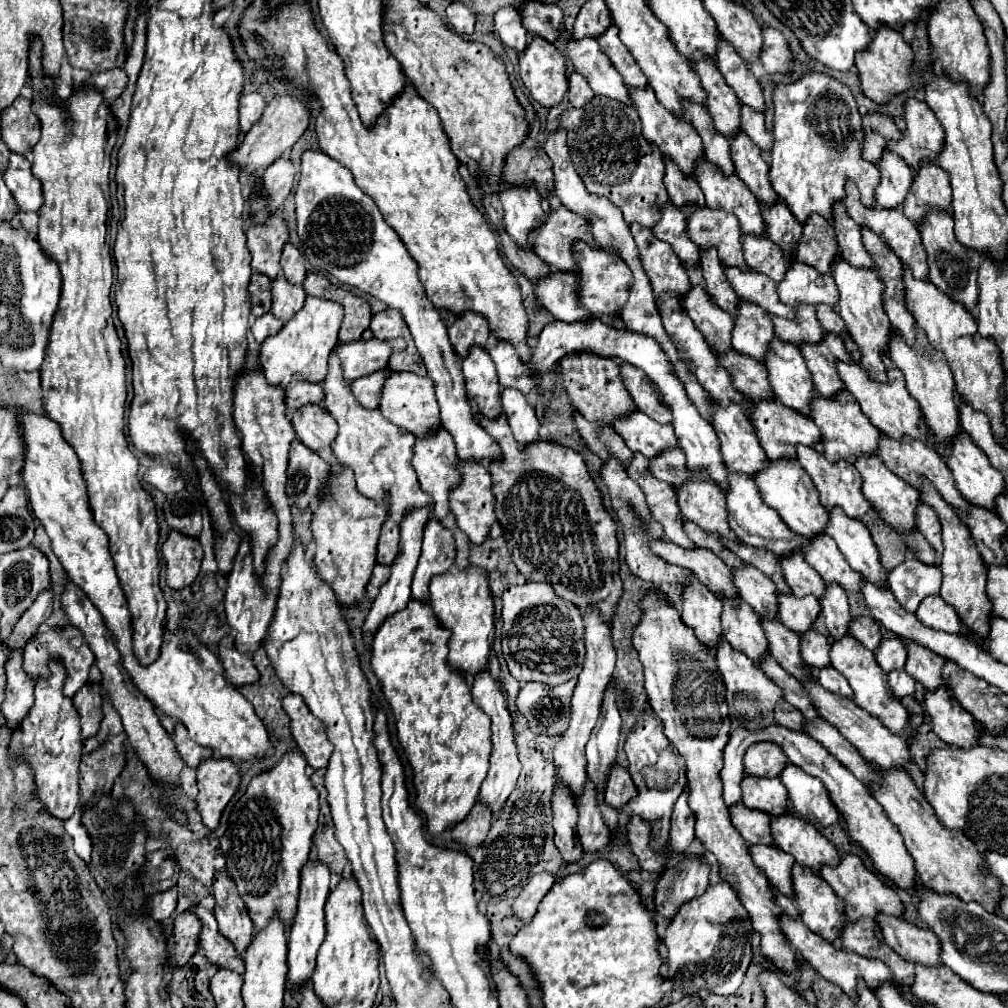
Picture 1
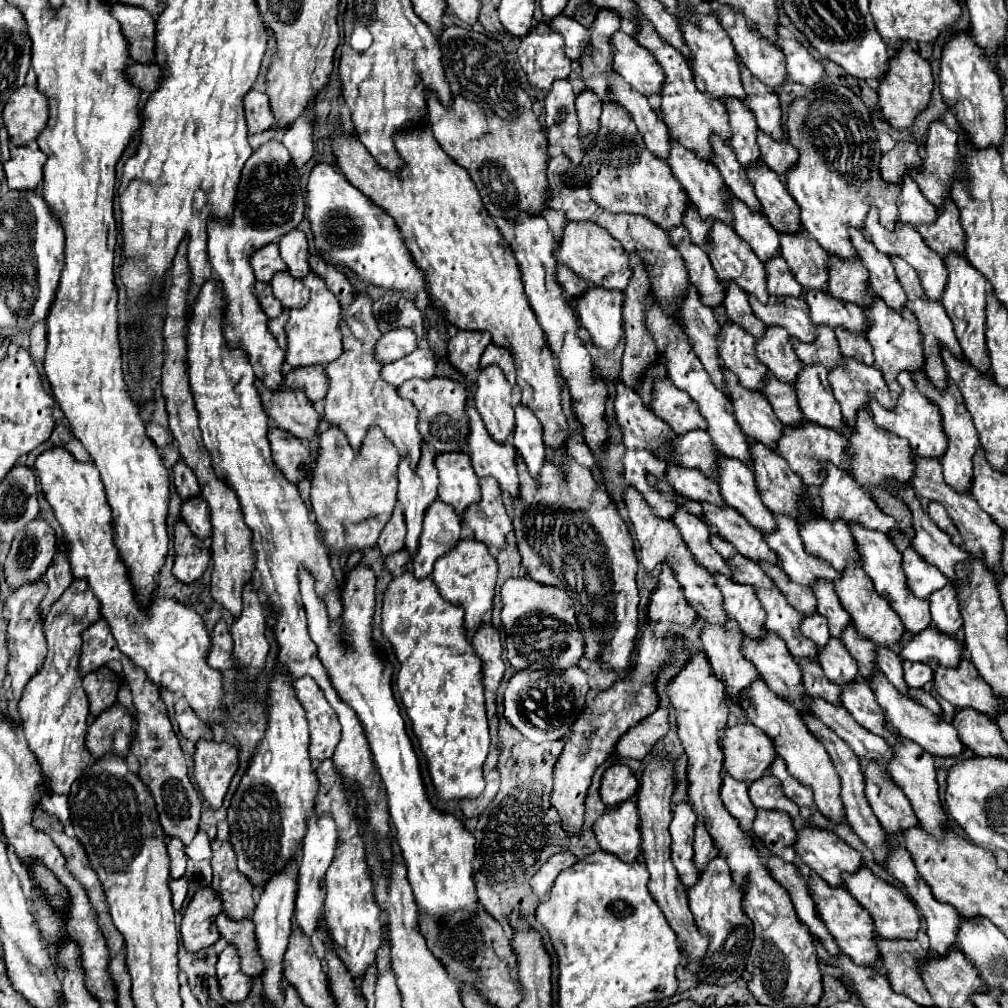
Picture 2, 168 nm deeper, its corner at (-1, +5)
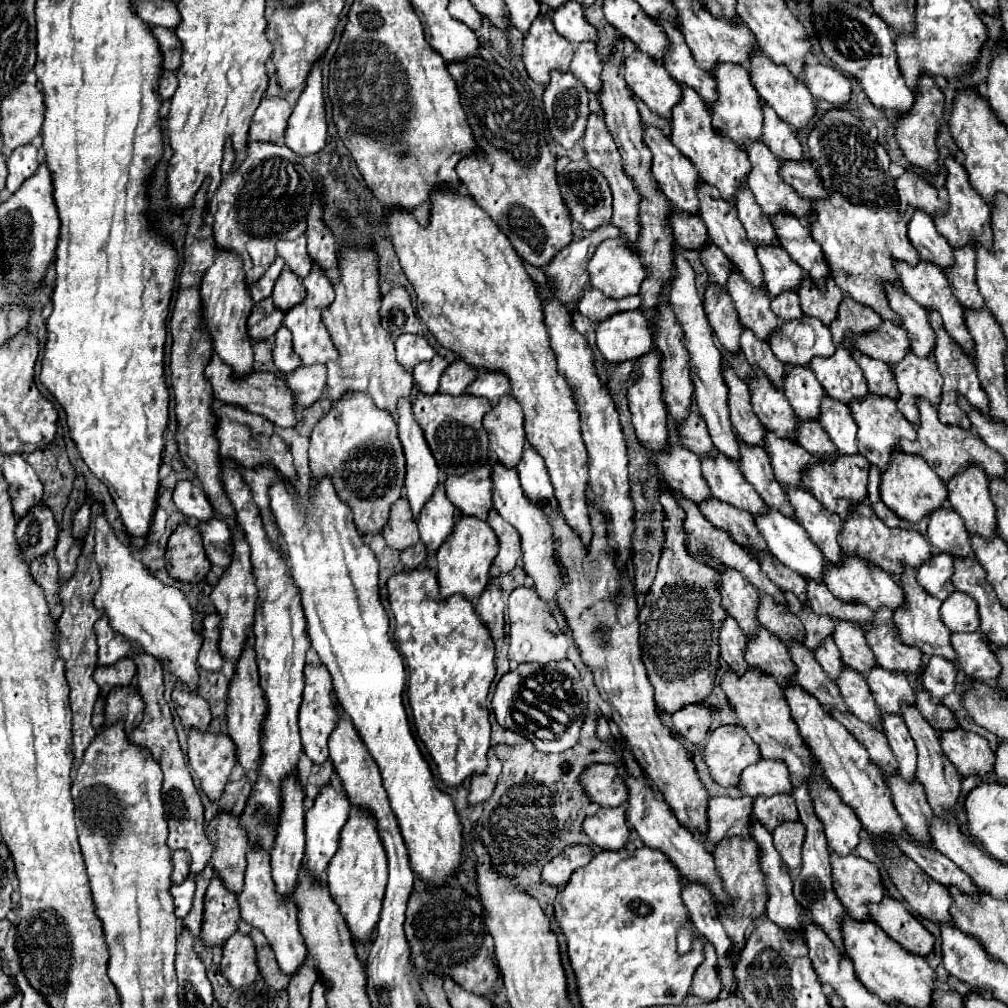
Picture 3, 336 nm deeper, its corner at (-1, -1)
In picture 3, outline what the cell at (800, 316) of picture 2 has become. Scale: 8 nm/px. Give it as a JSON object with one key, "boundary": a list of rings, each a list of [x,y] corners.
{"boundary":[[[803,315],[801,319],[791,319],[791,321],[783,321],[769,337],[769,345],[771,351],[775,353],[775,357],[779,361],[783,361],[785,365],[807,365],[813,357],[829,357],[835,351],[835,343],[831,339],[831,331],[829,327],[825,327],[819,319],[815,317],[807,317]]]}

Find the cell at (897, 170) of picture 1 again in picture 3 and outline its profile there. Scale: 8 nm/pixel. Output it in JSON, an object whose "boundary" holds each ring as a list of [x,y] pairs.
{"boundary":[[[915,209],[909,221],[909,241],[925,261],[931,261],[939,267],[949,263],[949,251],[953,251],[953,247],[943,235],[937,233],[933,219],[921,209]]]}

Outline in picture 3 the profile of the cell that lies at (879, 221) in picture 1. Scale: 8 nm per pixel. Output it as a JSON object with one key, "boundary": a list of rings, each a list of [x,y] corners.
{"boundary":[[[919,259],[917,265],[909,265],[909,263],[903,263],[903,261],[895,261],[893,265],[895,265],[895,271],[897,271],[897,275],[899,275],[899,283],[901,283],[903,291],[905,291],[909,297],[913,297],[919,305],[923,305],[923,307],[927,307],[927,309],[937,309],[937,311],[941,313],[941,317],[943,317],[943,327],[945,327],[945,331],[965,349],[967,355],[971,355],[973,341],[969,339],[969,335],[967,335],[969,331],[965,331],[965,323],[963,323],[963,319],[961,319],[963,307],[961,307],[961,303],[957,301],[957,297],[951,293],[951,287],[949,287],[949,283],[947,283],[943,271],[941,271],[939,267],[935,267],[933,263],[927,263],[927,261],[923,261],[923,259]]]}

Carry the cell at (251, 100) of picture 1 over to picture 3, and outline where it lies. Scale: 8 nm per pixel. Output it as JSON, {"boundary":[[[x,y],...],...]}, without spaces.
{"boundary":[[[263,97],[251,127],[249,127],[249,139],[251,141],[269,141],[275,143],[287,127],[287,119],[291,115],[291,105],[283,97]]]}

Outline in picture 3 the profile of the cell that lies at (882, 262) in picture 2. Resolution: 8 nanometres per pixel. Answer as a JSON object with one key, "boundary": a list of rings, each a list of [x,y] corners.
{"boundary":[[[881,283],[881,287],[889,299],[889,307],[903,319],[903,329],[907,331],[913,353],[921,357],[931,355],[933,329],[927,321],[925,309],[917,301],[913,301],[909,295],[905,295],[905,291],[897,287],[895,283]]]}

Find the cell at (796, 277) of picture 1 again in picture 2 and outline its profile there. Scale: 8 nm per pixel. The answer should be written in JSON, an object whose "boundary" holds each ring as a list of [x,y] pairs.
{"boundary":[[[805,291],[803,299],[811,309],[811,321],[815,325],[827,325],[831,329],[843,327],[849,333],[865,335],[865,313],[855,303],[843,303],[821,291]]]}

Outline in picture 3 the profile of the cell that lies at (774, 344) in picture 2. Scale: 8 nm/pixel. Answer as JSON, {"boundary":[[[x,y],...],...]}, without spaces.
{"boundary":[[[787,367],[783,375],[783,393],[795,415],[801,415],[801,419],[817,419],[817,407],[825,391],[809,367]]]}

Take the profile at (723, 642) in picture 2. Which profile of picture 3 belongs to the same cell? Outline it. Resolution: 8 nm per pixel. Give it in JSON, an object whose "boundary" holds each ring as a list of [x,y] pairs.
{"boundary":[[[727,667],[721,677],[721,687],[737,719],[741,721],[749,737],[759,745],[761,755],[765,759],[783,759],[791,775],[805,779],[805,775],[809,775],[811,771],[811,751],[801,739],[801,735],[797,735],[797,727],[793,727],[793,719],[789,719],[789,707],[785,707],[785,699],[781,699],[781,689],[775,677],[761,671],[759,667],[749,667],[743,675]]]}

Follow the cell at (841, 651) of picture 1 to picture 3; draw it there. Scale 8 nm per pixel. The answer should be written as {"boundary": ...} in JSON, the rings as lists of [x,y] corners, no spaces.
{"boundary":[[[963,729],[941,731],[939,743],[959,775],[981,775],[993,771],[995,755],[989,743],[977,733],[967,733]]]}

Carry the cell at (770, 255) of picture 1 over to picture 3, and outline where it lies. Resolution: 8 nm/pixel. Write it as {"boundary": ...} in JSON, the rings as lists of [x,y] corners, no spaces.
{"boundary":[[[783,291],[781,295],[777,295],[777,297],[771,301],[771,309],[773,309],[773,313],[775,313],[781,321],[801,319],[801,315],[803,315],[795,291]]]}

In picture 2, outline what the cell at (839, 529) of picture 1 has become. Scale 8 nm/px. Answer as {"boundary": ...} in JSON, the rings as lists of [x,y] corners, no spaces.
{"boundary":[[[849,525],[855,541],[857,541],[857,551],[861,555],[861,569],[871,577],[875,591],[889,601],[889,605],[893,607],[893,611],[899,615],[905,631],[913,633],[921,633],[921,629],[927,629],[931,625],[931,615],[929,615],[929,601],[927,599],[919,599],[915,597],[909,587],[905,585],[905,571],[901,565],[901,553],[897,551],[897,547],[893,545],[891,537],[887,537],[885,533],[879,531],[871,531],[865,529],[861,525]]]}

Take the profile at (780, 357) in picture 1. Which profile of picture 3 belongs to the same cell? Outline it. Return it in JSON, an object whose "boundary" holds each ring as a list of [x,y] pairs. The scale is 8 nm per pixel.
{"boundary":[[[827,393],[823,395],[819,417],[817,421],[829,435],[829,439],[835,443],[839,451],[857,451],[855,445],[855,433],[857,425],[853,423],[853,417],[849,415],[849,407],[845,407],[843,401],[831,399]]]}

